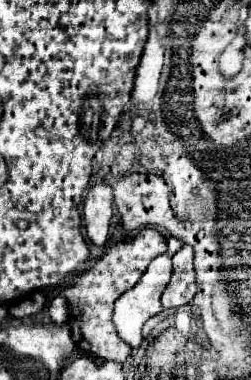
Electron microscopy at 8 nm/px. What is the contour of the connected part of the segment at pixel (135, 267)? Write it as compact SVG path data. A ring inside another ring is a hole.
M152 227L142 229L132 239L132 243L118 243L110 247L106 255L100 261L96 261L94 267L90 267L86 273L82 273L64 289L60 289L60 295L64 295L64 299L68 301L68 309L70 309L68 325L72 329L72 339L82 351L92 353L102 359L112 359L118 363L124 363L128 359L130 349L128 345L124 345L124 341L116 337L116 331L112 325L114 301L122 293L132 289L140 281L148 263L156 259L158 255L162 255L164 251L166 251L166 239L162 237L162 233L158 233ZM78 331L80 331L80 343L78 343Z

